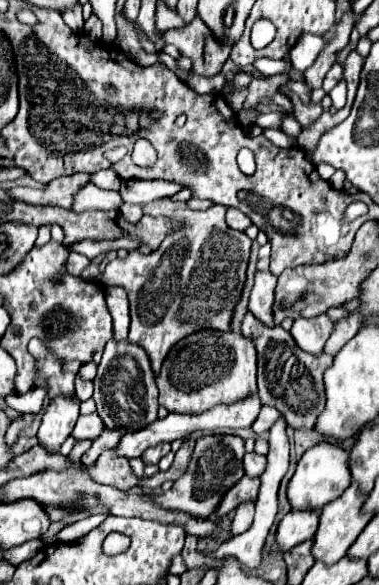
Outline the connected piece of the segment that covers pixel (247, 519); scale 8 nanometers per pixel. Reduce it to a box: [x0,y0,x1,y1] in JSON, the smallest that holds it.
[231,502,254,536]

